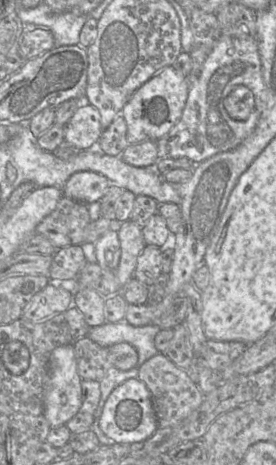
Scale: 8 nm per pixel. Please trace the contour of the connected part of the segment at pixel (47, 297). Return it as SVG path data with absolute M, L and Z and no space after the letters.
M49 283L32 298L22 317L31 322L38 322L57 314L64 314L70 307L70 292Z

